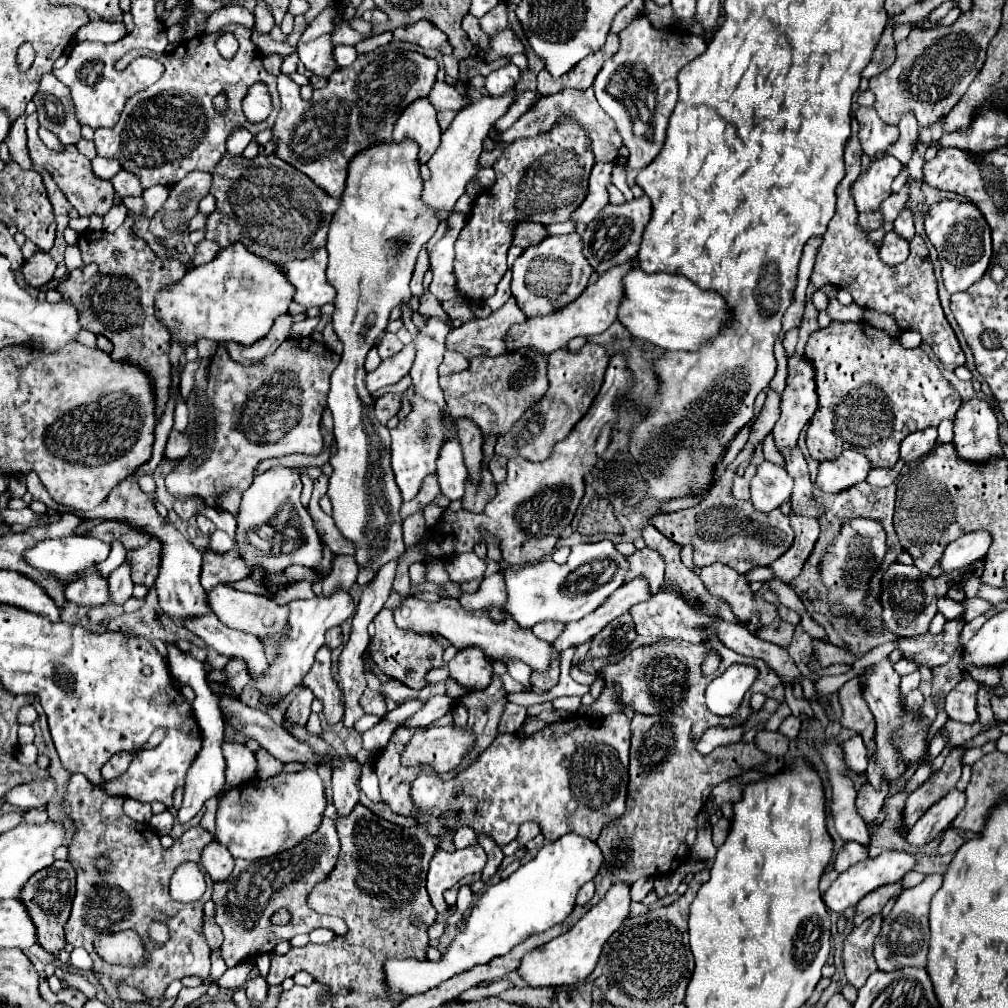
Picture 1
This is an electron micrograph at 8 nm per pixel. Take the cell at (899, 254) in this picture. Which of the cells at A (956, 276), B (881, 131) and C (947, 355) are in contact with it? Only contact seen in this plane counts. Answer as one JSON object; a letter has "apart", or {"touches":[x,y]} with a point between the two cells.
{"A":"apart","B":"apart","C":{"touches":[894,264]}}

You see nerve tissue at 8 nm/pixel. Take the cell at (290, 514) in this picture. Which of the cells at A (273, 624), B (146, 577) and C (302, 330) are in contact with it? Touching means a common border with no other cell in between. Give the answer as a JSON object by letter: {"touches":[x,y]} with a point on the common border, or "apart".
{"A":"apart","B":"apart","C":"apart"}

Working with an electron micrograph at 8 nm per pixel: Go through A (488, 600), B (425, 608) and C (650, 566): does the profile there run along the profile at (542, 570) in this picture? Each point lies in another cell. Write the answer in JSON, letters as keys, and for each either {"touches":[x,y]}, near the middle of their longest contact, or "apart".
{"A":{"touches":[506,594]},"B":{"touches":[518,623]},"C":{"touches":[627,569]}}

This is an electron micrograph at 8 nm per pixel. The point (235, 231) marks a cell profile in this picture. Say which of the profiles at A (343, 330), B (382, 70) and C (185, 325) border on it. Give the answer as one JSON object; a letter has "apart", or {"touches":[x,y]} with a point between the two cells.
{"A":{"touches":[329,222]},"B":{"touches":[307,176]},"C":{"touches":[263,256]}}

